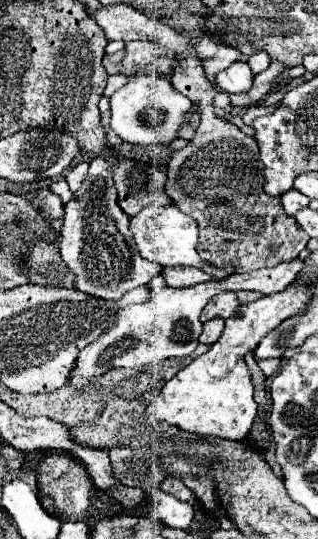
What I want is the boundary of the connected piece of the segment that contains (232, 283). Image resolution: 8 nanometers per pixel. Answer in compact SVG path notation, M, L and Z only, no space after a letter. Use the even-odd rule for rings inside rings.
M232 274L226 280L220 282L204 282L196 284L190 288L162 288L162 290L152 290L146 302L126 306L118 310L118 320L108 332L102 332L98 340L88 344L72 370L72 386L82 388L86 386L94 376L100 376L112 368L118 366L146 366L146 364L158 364L166 358L180 358L180 356L190 356L196 346L198 346L198 336L202 332L202 322L200 314L206 306L206 302L224 290L240 290L246 288L248 280L242 280L244 274Z

